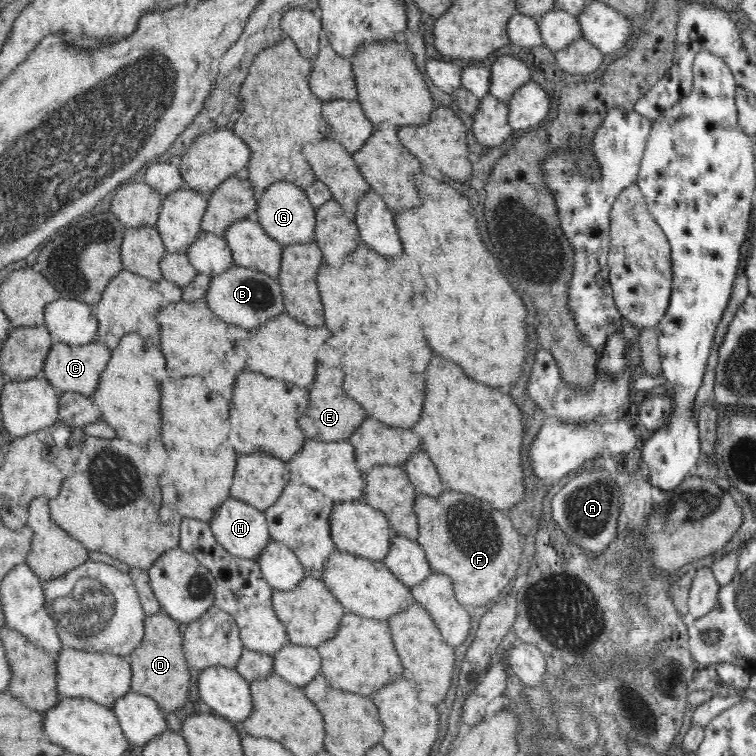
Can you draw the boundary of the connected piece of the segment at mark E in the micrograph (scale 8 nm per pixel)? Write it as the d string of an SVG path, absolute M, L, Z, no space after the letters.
M318 362L315 374L316 382L313 382L309 391L309 400L304 413L297 418L298 425L304 429L306 437L316 437L322 441L348 441L348 438L368 415L366 410L356 401L344 402L344 399L351 399L342 390L344 374L340 370L326 368L322 362Z

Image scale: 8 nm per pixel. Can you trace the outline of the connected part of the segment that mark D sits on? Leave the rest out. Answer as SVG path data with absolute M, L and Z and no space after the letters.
M149 613L144 618L144 636L140 644L128 654L132 671L131 690L154 699L164 714L186 706L192 686L181 642L181 629L182 625L168 614Z

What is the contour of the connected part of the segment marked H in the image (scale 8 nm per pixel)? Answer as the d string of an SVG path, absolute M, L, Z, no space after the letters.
M232 496L213 510L209 520L209 530L212 531L216 542L220 543L228 553L254 561L257 561L257 556L272 539L268 532L268 523L265 522L264 511Z

